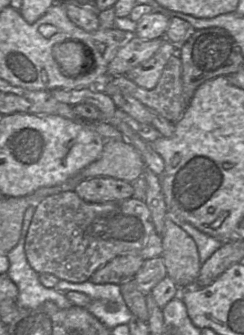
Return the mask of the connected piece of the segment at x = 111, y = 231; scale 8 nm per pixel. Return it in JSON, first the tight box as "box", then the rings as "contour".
{"box":[25,191,163,283],"contour":[[[64,191],[54,195],[45,197],[39,204],[37,204],[32,221],[30,223],[26,238],[25,238],[25,254],[30,266],[39,274],[49,273],[55,275],[59,280],[65,280],[73,283],[82,283],[90,279],[92,274],[105,265],[113,258],[121,255],[138,255],[142,259],[147,260],[150,258],[159,257],[163,252],[162,236],[159,235],[152,221],[151,212],[144,201],[134,197],[124,200],[111,201],[106,203],[89,203],[82,200],[76,192]]]}

